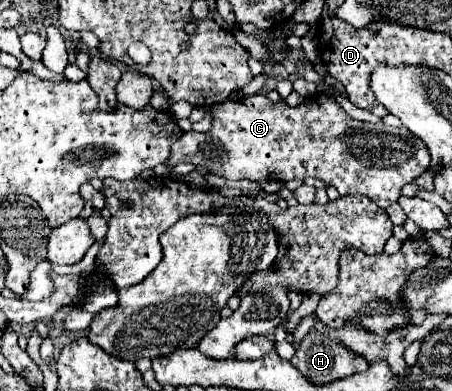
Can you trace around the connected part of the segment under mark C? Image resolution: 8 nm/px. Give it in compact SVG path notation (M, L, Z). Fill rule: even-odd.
M316 93L314 97L306 97L298 107L290 107L286 101L278 101L278 103L274 103L274 101L270 101L266 95L252 95L252 97L248 97L248 99L244 99L244 101L228 101L228 117L224 115L224 113L220 113L218 115L218 111L214 109L214 123L212 123L212 129L208 131L208 133L198 133L198 131L188 131L188 133L184 133L174 145L172 145L172 155L168 157L168 167L174 167L176 163L194 163L194 165L200 165L200 167L206 167L210 173L214 173L214 175L220 175L220 177L226 177L226 179L252 179L252 181L268 181L268 179L272 179L272 181L288 181L288 179L306 179L306 177L316 177L316 179L320 179L320 181L324 181L324 183L330 183L330 185L334 185L336 189L338 189L338 193L340 195L352 195L352 193L356 193L356 195L366 195L366 197L370 197L378 207L382 207L382 209L388 209L392 203L396 203L398 201L398 197L400 197L400 189L402 189L402 185L406 185L406 183L412 183L414 179L418 179L424 171L426 171L426 167L430 165L430 155L428 155L428 149L426 149L426 145L420 141L420 139L416 139L416 135L412 135L406 127L400 127L400 129L392 129L392 127L386 127L386 125L372 125L372 123L362 123L362 121L356 121L356 119L352 119L332 97L328 97L328 95L324 95L324 93Z

